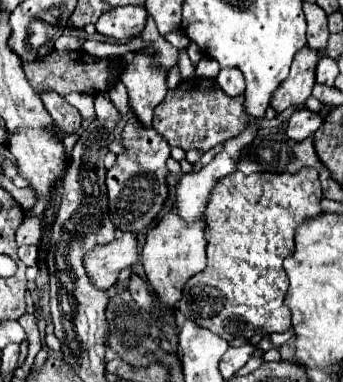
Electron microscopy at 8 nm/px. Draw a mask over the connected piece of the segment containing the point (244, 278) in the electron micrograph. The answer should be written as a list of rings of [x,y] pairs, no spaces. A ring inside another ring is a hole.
[[[302,169],[298,173],[254,173],[244,177],[240,171],[218,179],[208,201],[208,267],[198,275],[190,277],[184,285],[178,311],[210,329],[226,341],[268,333],[284,333],[290,329],[290,309],[284,305],[284,295],[288,291],[288,277],[282,261],[294,253],[294,233],[296,229],[316,215],[322,215],[320,201],[324,199],[318,173],[314,169]]]

